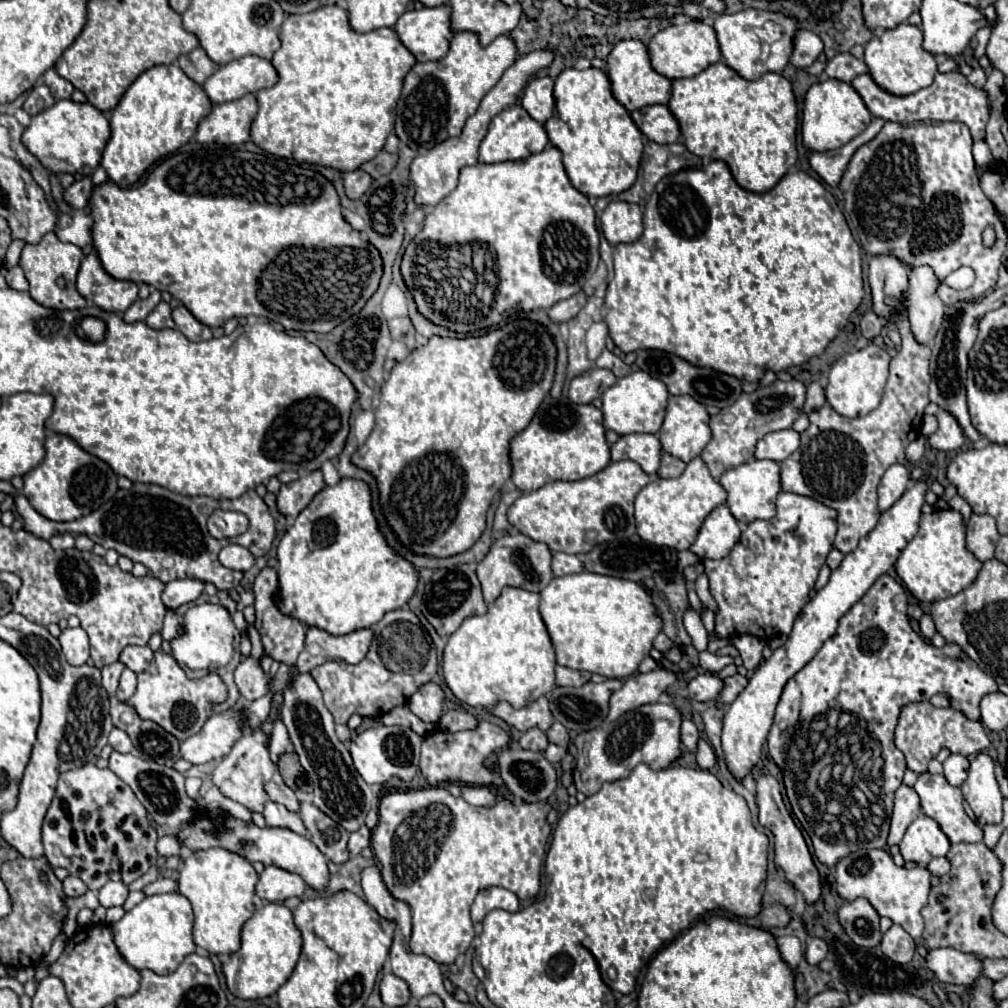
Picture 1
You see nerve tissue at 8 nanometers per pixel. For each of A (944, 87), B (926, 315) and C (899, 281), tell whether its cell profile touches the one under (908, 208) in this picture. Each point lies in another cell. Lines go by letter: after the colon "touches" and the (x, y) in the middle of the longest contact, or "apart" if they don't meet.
A: touches (936, 122)
B: touches (936, 276)
C: touches (893, 255)

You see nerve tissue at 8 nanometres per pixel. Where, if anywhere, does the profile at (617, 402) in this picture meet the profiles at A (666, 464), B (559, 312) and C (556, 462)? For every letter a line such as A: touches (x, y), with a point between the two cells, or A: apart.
A: apart
B: apart
C: touches (602, 420)

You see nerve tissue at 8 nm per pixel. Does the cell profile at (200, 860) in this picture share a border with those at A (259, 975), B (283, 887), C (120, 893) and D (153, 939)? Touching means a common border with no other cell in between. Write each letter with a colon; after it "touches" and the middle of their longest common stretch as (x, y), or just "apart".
A: touches (240, 933)
B: touches (255, 886)
C: apart
D: touches (193, 915)

